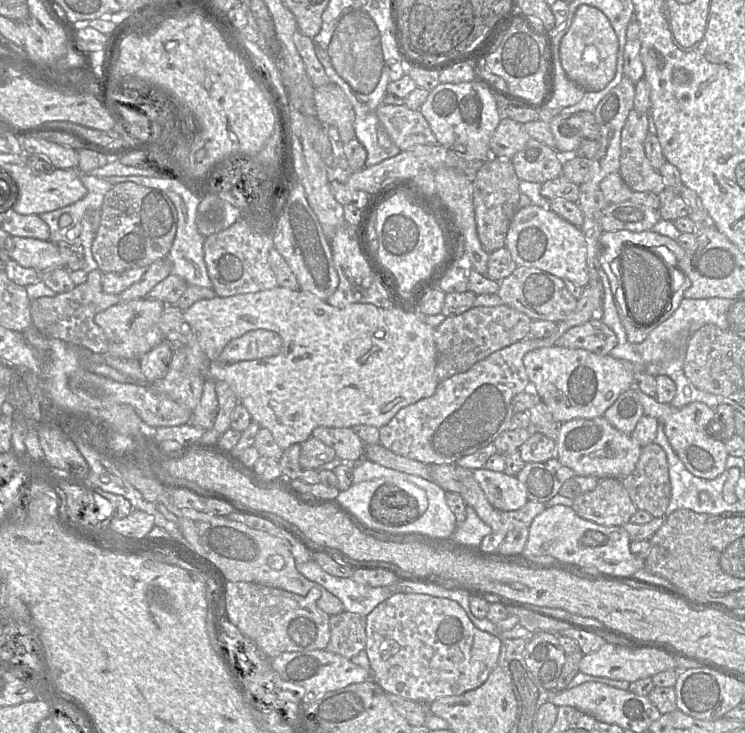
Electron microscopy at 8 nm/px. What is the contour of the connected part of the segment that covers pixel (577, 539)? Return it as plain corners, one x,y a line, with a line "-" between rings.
561,504
547,507
538,514
529,527
528,540
519,558
531,563
539,558
553,557
563,564
573,565
585,571
602,574
635,574
645,566
645,559
632,554
631,539
622,526
603,526
590,520
581,518
572,507

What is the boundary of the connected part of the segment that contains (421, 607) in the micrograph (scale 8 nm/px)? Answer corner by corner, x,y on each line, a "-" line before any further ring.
395,594
377,605
366,617
366,647
370,661
372,679
387,693
394,694
404,699
431,704
438,698
445,696
458,696
467,691
474,690
481,686
488,678
491,671
498,666
498,659
501,650
501,639
499,636
491,635
475,627
468,618
464,609
455,601
430,596
427,594

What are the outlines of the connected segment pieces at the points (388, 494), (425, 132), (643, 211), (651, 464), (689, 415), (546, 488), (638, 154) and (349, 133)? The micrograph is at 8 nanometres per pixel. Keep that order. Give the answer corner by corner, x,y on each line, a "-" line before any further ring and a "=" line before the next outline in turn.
393,484
377,488
370,501
370,513
378,521
389,525
403,525
419,518
424,507
410,493
=
382,103
376,113
387,135
401,151
417,145
438,144
419,110
412,110
406,105
=
629,200
609,204
603,209
601,226
605,232
628,230
639,233
651,230
660,219
659,210
=
652,442
643,446
634,470
622,482
637,509
645,510
653,517
665,516
671,498
671,483
666,453
660,445
=
636,389
642,403
644,414
656,418
664,426
666,437
684,463
688,471
696,477
712,480
719,476
725,469
728,452
725,442
714,435
719,423
713,428
717,419
715,408
709,407
702,402
691,402
681,408
673,407
670,404
660,403
655,397
649,396
=
556,457
543,462
530,462
516,476
527,498
546,504
558,494
562,484
576,473
563,465
=
632,109
621,133
620,175
633,192
661,193
666,185
659,171
655,170
646,157
644,141
648,134
648,113
=
330,82
327,85
316,87
314,102
319,121
324,126
336,127
342,144
356,138
353,106
337,84

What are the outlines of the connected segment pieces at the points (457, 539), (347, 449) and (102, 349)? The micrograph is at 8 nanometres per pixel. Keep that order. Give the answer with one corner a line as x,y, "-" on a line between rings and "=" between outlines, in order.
467,505
466,519
458,524
448,542
460,547
476,550
479,549
482,539
492,532
491,527
481,520
472,507
=
319,426
313,430
312,437
333,448
337,458
343,460
345,463
357,462
364,458
366,445
354,433
352,428
=
100,269
92,270
88,272
87,281
76,286
72,291
57,294
55,297
40,297
31,301
33,326
46,337
82,346
94,353
107,353
108,339
104,331
95,323
94,318
97,313
118,304
120,297
103,291
103,275

